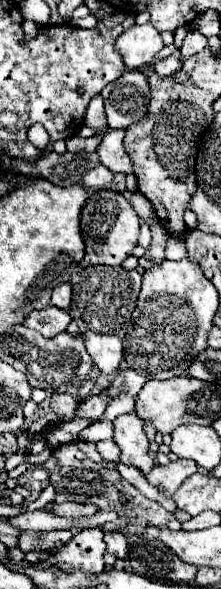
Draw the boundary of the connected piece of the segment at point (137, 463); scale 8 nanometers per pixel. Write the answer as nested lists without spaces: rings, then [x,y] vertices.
[[[131,412],[131,414],[121,414],[115,418],[115,444],[121,448],[121,462],[139,468],[143,474],[151,470],[155,464],[151,456],[147,454],[149,440],[143,432],[143,422],[141,418]]]

